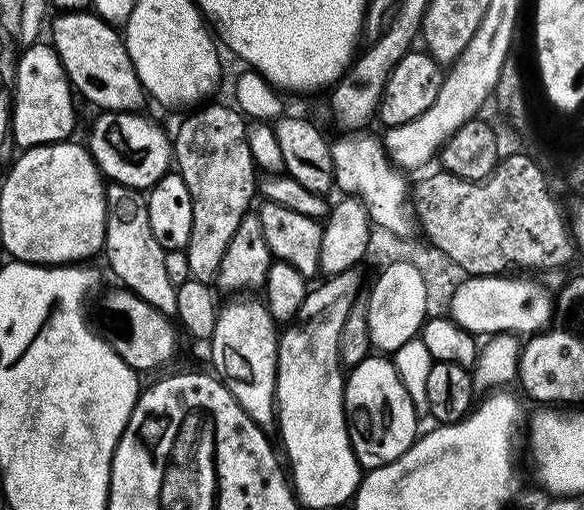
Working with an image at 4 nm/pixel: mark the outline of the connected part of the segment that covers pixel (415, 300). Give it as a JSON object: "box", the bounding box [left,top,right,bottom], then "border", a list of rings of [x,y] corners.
{"box":[366,261,431,354],"border":[[[407,261],[386,263],[381,274],[374,282],[369,298],[366,299],[369,323],[369,334],[372,345],[383,354],[393,354],[407,342],[416,339],[422,331],[424,321],[427,319],[431,303],[428,300],[427,288],[421,272],[412,263]]]}

